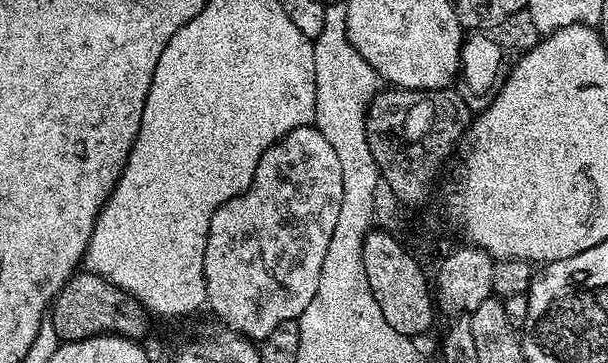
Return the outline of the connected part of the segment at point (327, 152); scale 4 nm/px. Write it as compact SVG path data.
M312 125L296 127L291 133L284 135L277 143L265 150L263 157L259 157L259 165L255 169L255 177L251 185L241 195L231 197L231 201L225 201L223 205L212 215L211 225L208 227L207 245L204 246L204 279L206 302L209 309L224 322L226 328L242 334L245 338L254 341L265 339L282 323L287 320L298 320L304 309L310 305L319 289L319 274L322 273L324 254L327 253L328 242L335 231L336 220L339 218L340 206L343 205L343 172L339 165L339 153L331 149L330 143L319 133L319 129Z

